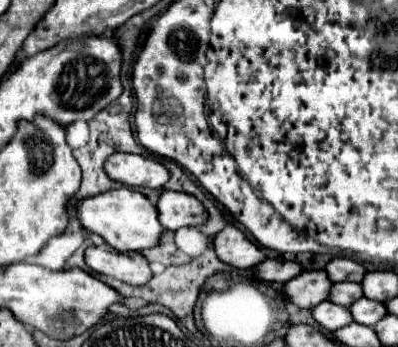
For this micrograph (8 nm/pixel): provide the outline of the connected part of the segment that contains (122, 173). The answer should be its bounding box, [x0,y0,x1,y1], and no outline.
[105,153,169,189]

